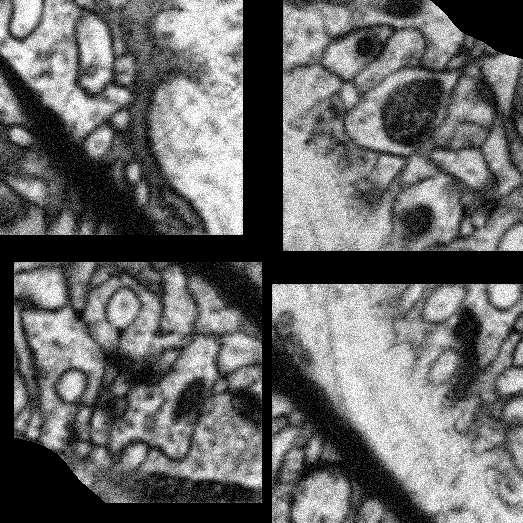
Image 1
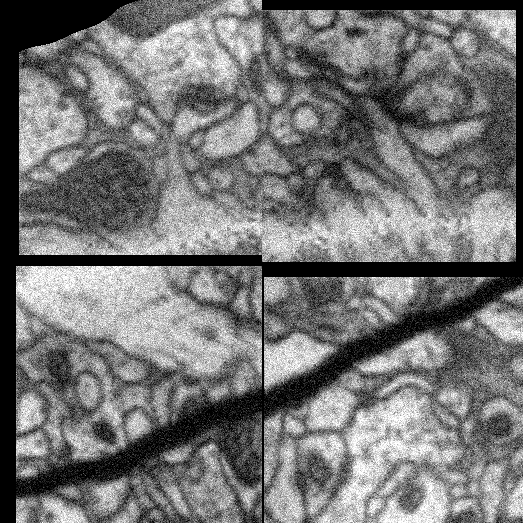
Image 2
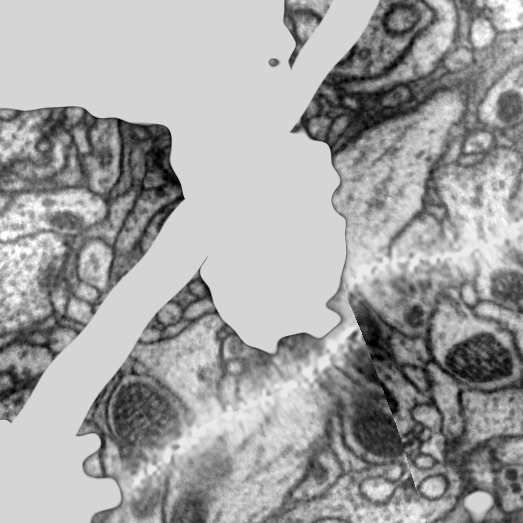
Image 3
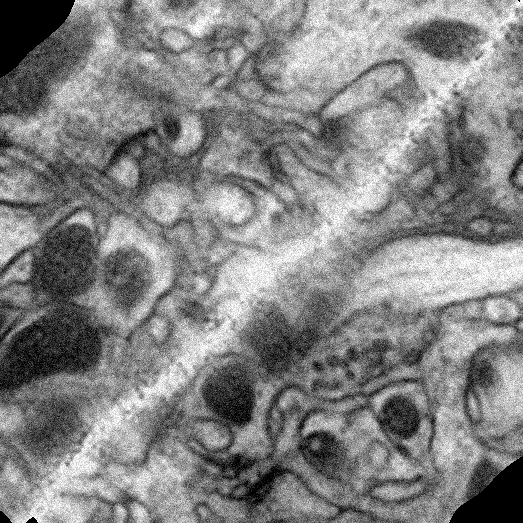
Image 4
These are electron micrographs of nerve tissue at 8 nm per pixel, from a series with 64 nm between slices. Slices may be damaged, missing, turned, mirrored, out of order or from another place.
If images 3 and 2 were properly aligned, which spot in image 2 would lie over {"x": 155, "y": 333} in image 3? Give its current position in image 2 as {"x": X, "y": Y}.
{"x": 197, "y": 169}

